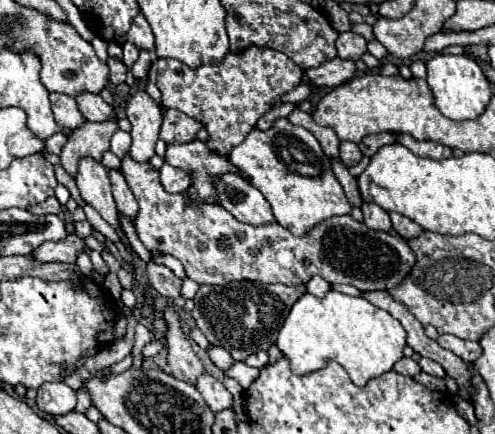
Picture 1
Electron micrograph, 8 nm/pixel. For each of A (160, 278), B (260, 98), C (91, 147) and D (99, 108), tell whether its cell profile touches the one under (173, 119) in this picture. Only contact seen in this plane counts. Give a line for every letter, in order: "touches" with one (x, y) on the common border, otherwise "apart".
A: apart
B: touches (186, 115)
C: apart
D: apart

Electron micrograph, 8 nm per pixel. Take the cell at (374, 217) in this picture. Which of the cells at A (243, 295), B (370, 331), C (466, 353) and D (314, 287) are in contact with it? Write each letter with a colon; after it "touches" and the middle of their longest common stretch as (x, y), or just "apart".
A: apart
B: apart
C: apart
D: apart

